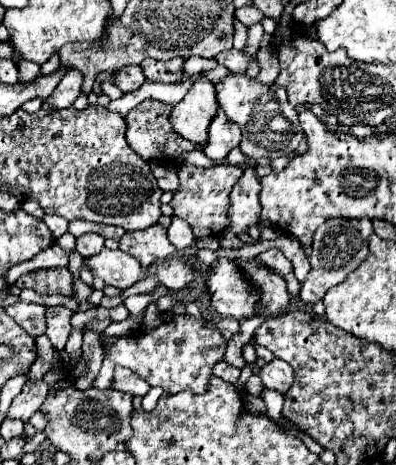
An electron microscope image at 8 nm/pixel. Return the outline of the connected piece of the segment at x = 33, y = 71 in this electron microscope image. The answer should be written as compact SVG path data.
M22 59L19 64L19 83L24 83L25 81L32 81L40 75L40 66L37 64Z

